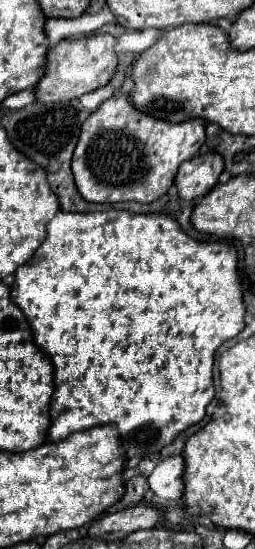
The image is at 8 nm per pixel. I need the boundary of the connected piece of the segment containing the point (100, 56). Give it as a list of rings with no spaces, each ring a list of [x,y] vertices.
[[[98,33],[90,37],[80,37],[80,39],[64,39],[56,47],[48,49],[46,71],[36,85],[36,101],[40,103],[70,101],[98,87],[104,87],[114,75],[114,69],[118,65],[114,43],[116,43],[116,37],[108,33]]]

